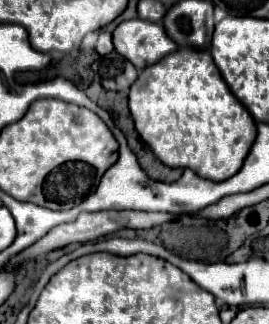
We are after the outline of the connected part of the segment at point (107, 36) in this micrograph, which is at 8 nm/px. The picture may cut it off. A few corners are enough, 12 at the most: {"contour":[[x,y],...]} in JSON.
{"contour":[[100,31],[96,51],[102,57],[114,51],[112,33]]}

